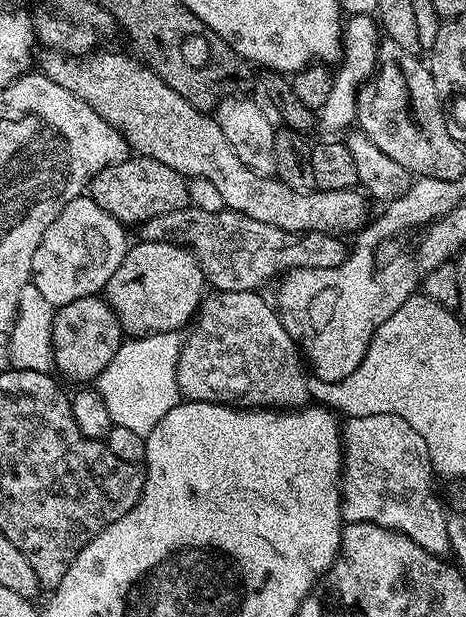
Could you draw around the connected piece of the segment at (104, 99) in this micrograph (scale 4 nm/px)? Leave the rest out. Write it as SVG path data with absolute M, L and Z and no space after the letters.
M47 48L38 55L37 70L44 78L53 80L53 84L61 84L61 88L73 92L73 96L77 96L85 104L89 104L89 108L93 108L93 112L97 112L97 116L101 116L101 120L114 126L127 139L128 147L136 155L157 160L161 164L173 168L188 180L192 178L209 180L209 184L213 184L213 188L217 188L217 193L220 194L226 209L241 212L253 220L261 220L261 224L273 224L285 232L294 234L321 232L339 236L344 233L342 230L358 232L363 229L369 218L367 215L368 199L358 189L320 190L316 188L303 190L300 187L285 184L278 176L258 174L253 172L253 168L245 168L245 164L241 164L241 160L237 160L237 152L233 152L229 140L225 140L225 132L221 132L218 117L193 108L193 104L189 104L189 100L185 100L185 96L173 92L173 88L169 88L169 84L165 84L165 80L156 76L150 66L141 64L138 57L135 59L130 58L127 54L99 53L92 52L80 56Z

